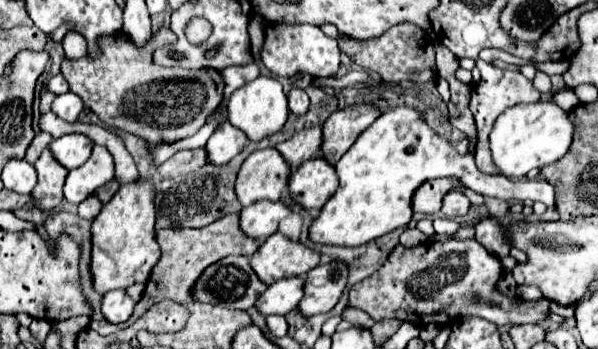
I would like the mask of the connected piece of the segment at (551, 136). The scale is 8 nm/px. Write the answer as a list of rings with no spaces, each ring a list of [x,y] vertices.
[[[553,101],[519,103],[501,113],[491,131],[491,153],[495,165],[509,179],[525,177],[531,169],[541,169],[561,159],[573,141],[573,123],[569,113]]]

